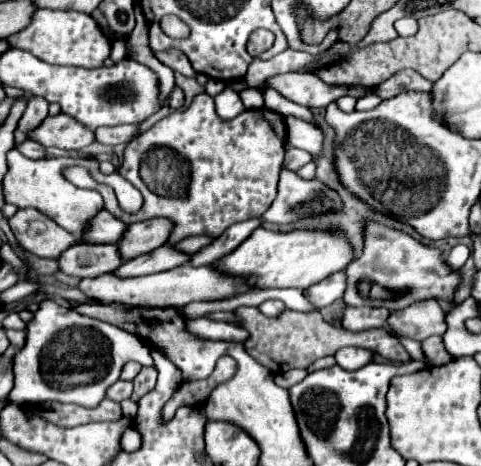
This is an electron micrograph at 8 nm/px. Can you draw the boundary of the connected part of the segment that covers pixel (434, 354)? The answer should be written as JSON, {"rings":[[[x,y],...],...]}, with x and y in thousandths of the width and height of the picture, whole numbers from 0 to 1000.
{"rings":[[[892,721],[888,730],[875,734],[875,742],[879,742],[884,764],[888,764],[900,781],[909,781],[909,785],[933,781],[938,768],[942,768],[942,764],[933,764],[933,755],[925,755],[921,725],[917,725],[917,721]]]}

